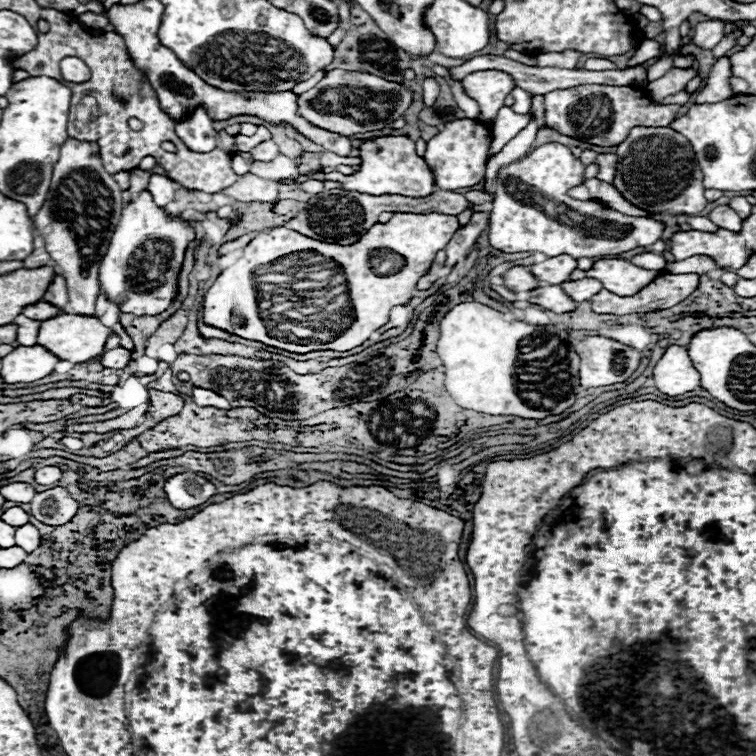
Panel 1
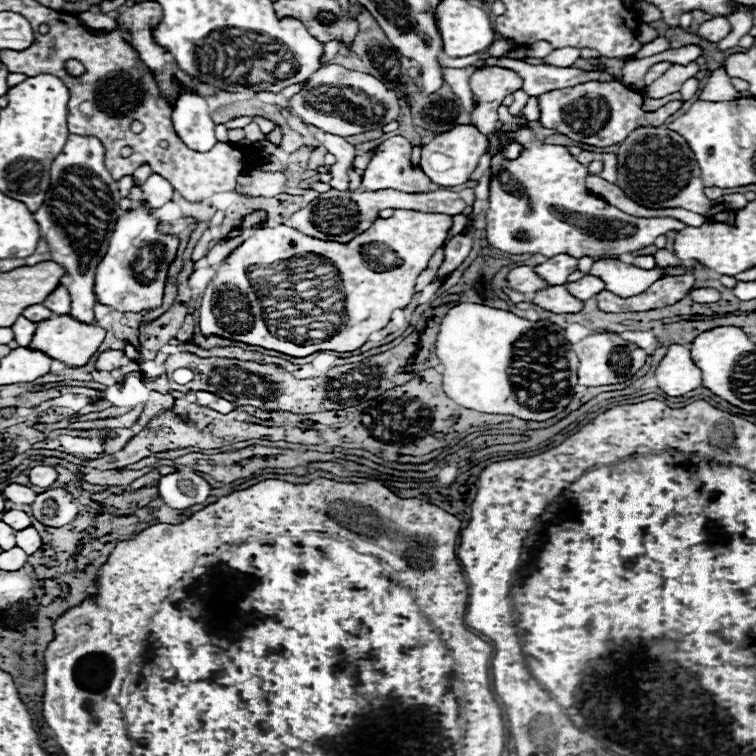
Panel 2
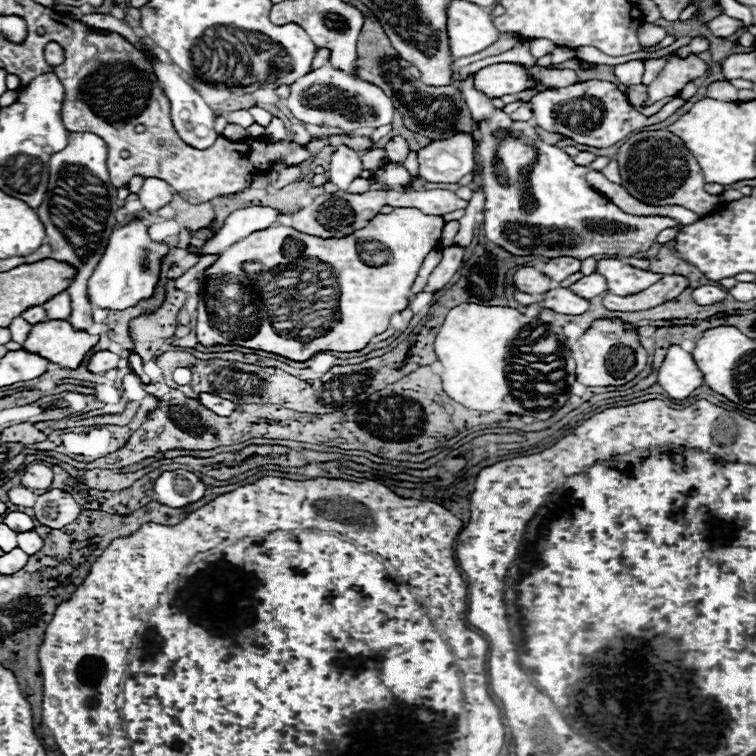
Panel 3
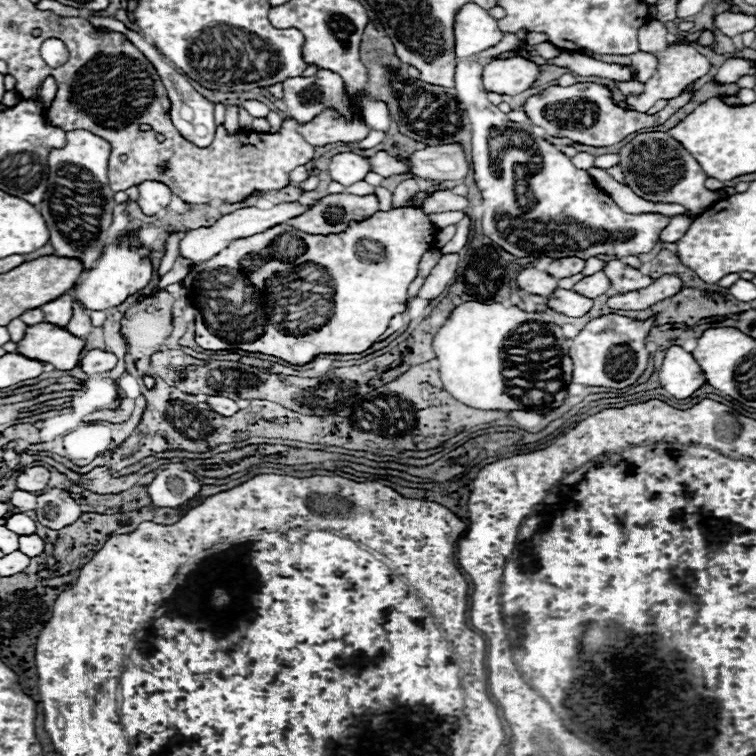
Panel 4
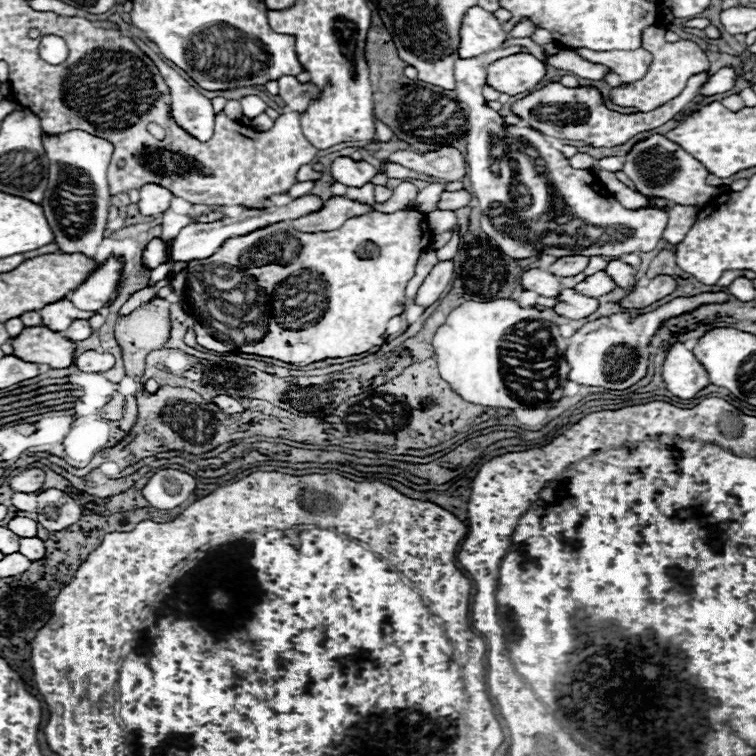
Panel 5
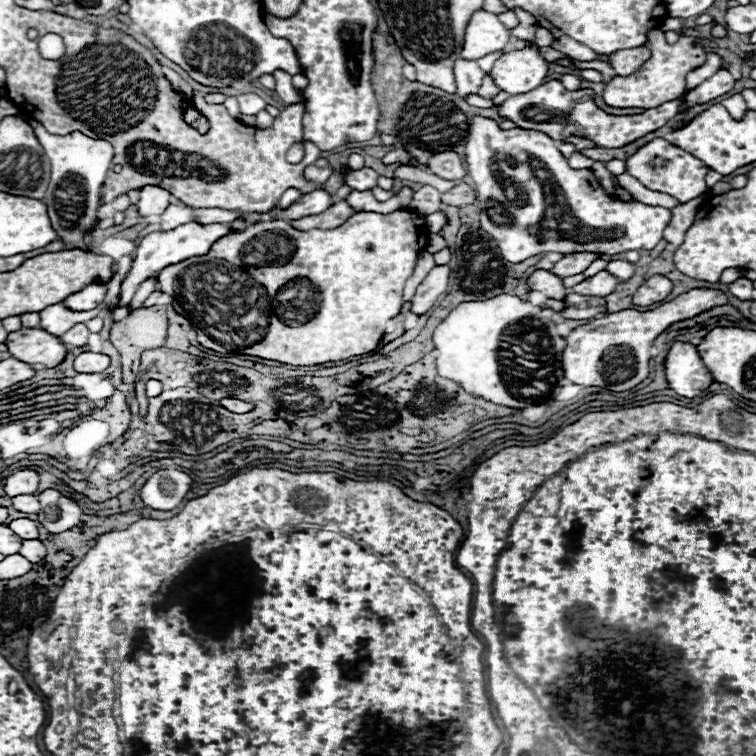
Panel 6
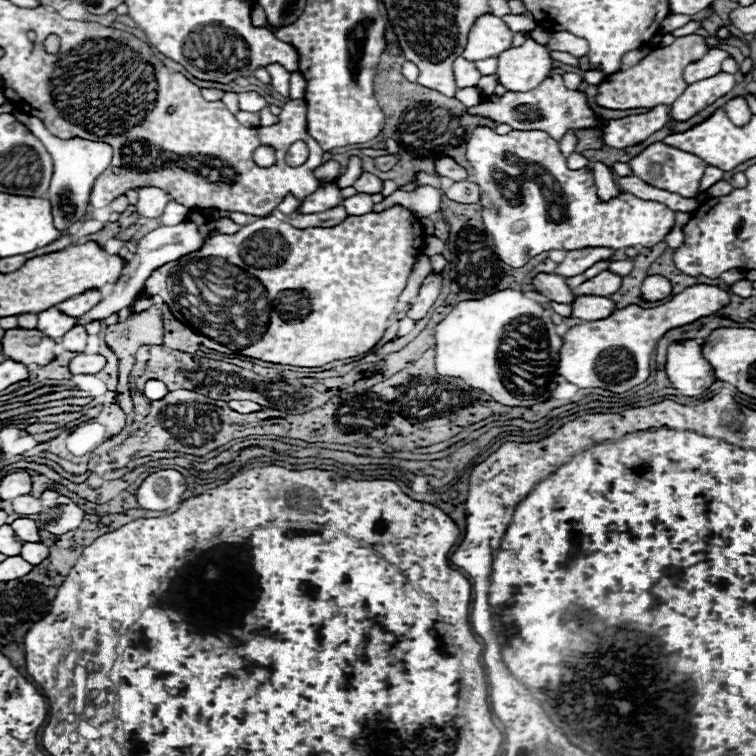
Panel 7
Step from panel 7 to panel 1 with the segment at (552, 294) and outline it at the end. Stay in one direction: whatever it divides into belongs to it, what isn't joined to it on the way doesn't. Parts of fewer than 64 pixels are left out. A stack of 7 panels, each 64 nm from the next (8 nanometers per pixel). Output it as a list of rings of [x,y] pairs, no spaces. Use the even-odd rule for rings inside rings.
[[[514,266],[504,274],[504,286],[514,290],[514,292],[530,292],[532,288],[538,288],[540,282],[536,280],[536,276],[526,270],[524,266]]]

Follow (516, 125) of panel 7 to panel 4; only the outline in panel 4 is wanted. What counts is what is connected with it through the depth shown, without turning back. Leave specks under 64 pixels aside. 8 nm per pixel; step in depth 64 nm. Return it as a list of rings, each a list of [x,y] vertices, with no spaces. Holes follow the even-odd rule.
[[[692,82],[680,96],[672,98],[660,112],[656,114],[644,114],[644,112],[634,112],[634,110],[622,110],[614,106],[610,90],[600,84],[574,84],[574,86],[548,86],[536,96],[530,96],[524,102],[524,112],[530,118],[534,126],[540,126],[546,130],[546,134],[556,136],[556,138],[570,138],[578,144],[594,146],[594,148],[604,148],[604,146],[614,146],[622,142],[628,134],[634,134],[642,128],[658,126],[664,124],[672,114],[676,114],[684,104],[690,102],[694,96],[694,84]]]

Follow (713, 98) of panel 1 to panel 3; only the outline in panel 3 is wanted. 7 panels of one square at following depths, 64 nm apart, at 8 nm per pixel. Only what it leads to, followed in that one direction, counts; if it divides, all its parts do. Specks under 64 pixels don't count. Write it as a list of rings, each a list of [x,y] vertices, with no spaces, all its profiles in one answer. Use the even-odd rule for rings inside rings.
[[[714,82],[710,88],[708,88],[708,98],[714,98],[714,100],[722,100],[722,102],[734,102],[734,100],[738,100],[736,98],[736,94],[738,94],[738,90],[730,84],[730,82]]]

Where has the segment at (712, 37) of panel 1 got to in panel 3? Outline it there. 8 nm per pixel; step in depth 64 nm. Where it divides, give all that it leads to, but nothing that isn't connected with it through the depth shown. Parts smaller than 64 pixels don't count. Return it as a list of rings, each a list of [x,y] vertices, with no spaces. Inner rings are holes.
[[[720,14],[720,16],[716,16],[714,20],[708,22],[708,28],[710,28],[716,36],[724,36],[724,38],[736,34],[740,26],[742,26],[742,22],[736,20],[736,18],[730,18],[728,14]]]

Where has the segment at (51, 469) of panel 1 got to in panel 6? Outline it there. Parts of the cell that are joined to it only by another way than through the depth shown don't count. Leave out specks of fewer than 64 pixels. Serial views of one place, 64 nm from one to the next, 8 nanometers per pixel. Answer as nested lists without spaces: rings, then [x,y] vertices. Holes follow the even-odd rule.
[[[18,470],[4,480],[4,492],[10,498],[20,494],[34,494],[36,488],[38,488],[38,474],[34,470]]]

